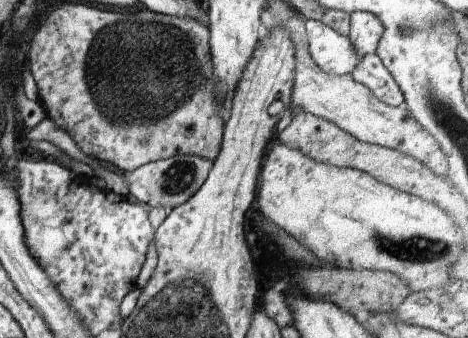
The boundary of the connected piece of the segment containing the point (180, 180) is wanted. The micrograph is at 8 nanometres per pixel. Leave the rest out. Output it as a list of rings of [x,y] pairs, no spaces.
[[[190,154],[175,156],[147,163],[133,172],[122,173],[132,193],[138,201],[144,201],[152,207],[168,207],[173,209],[186,203],[199,189],[208,177],[213,163],[205,157]]]

